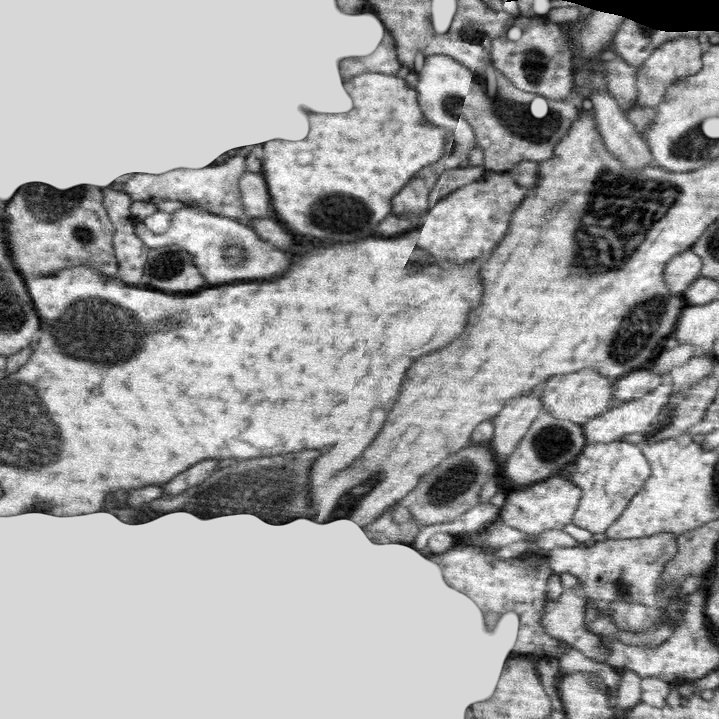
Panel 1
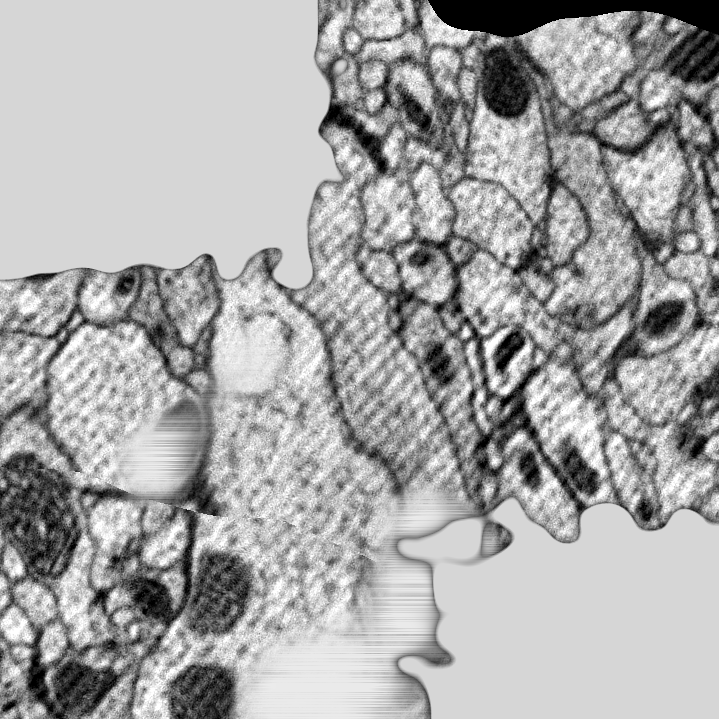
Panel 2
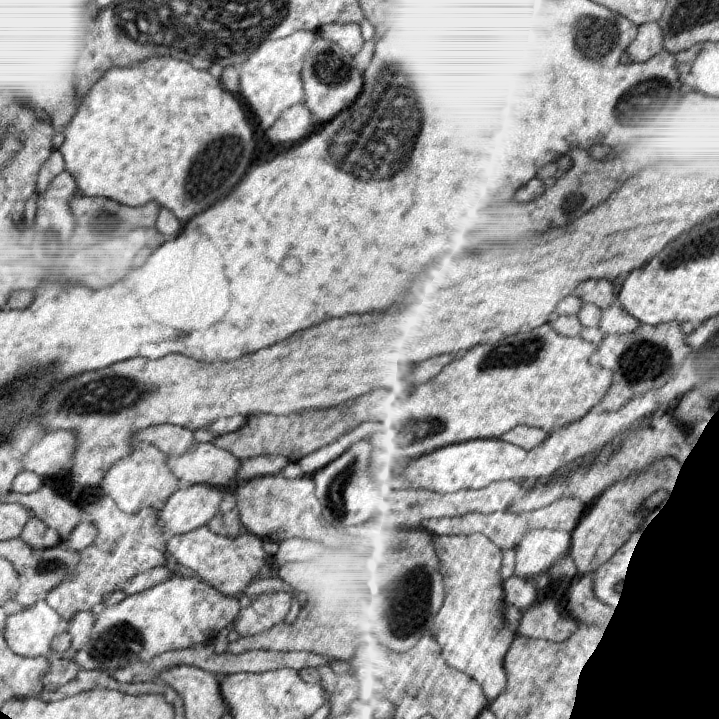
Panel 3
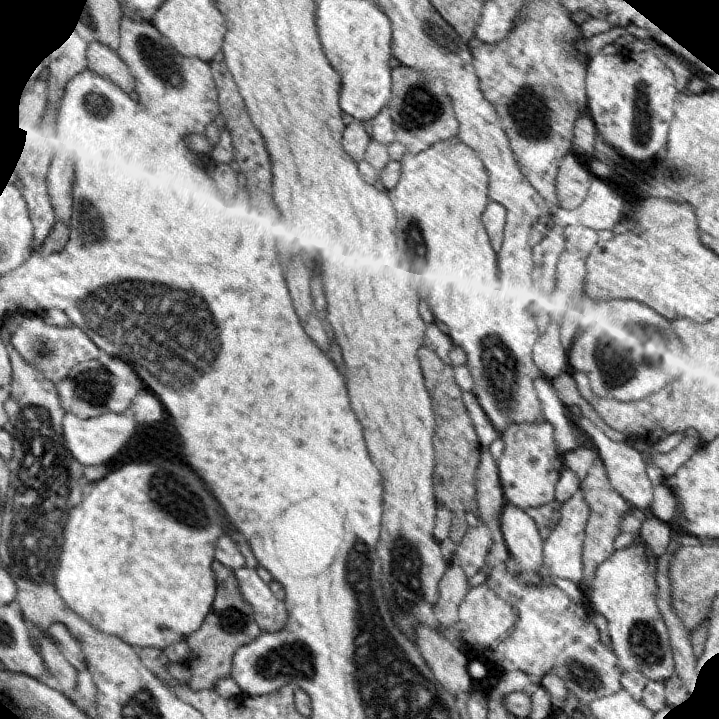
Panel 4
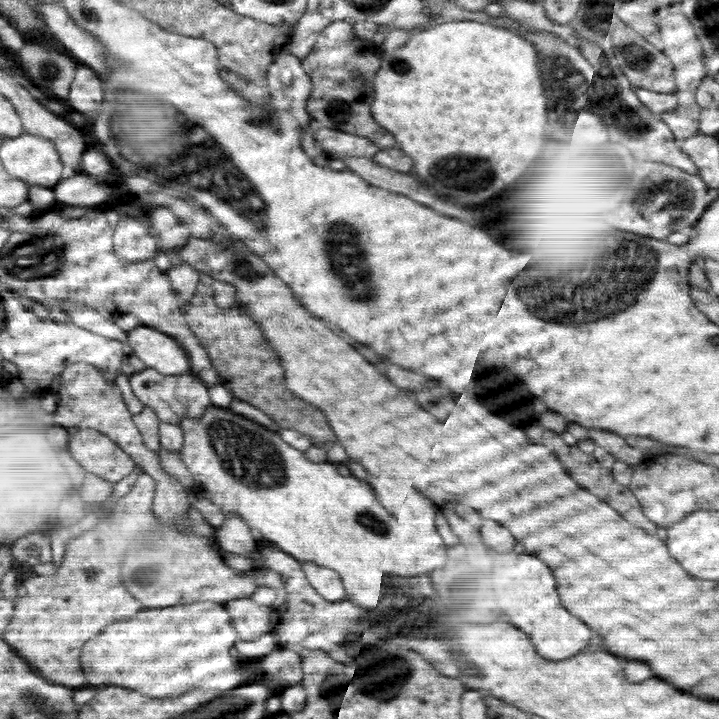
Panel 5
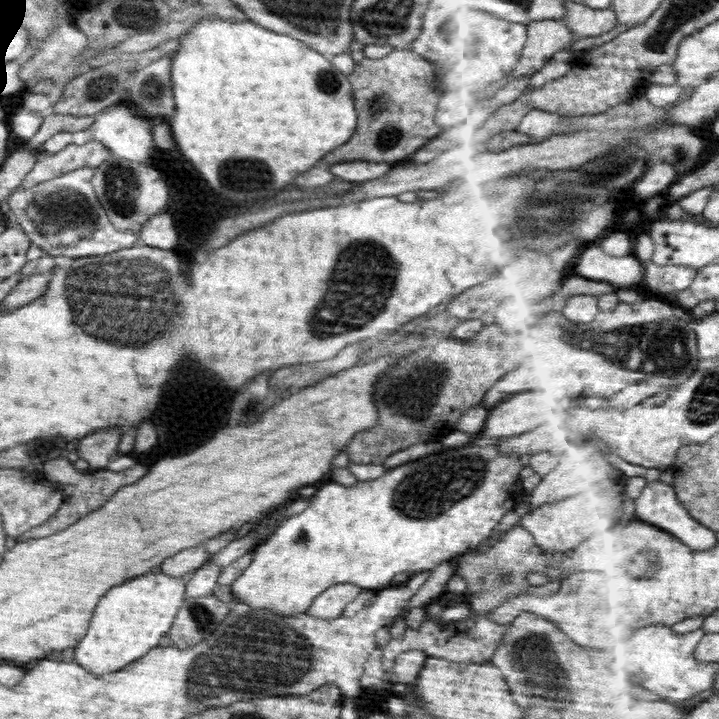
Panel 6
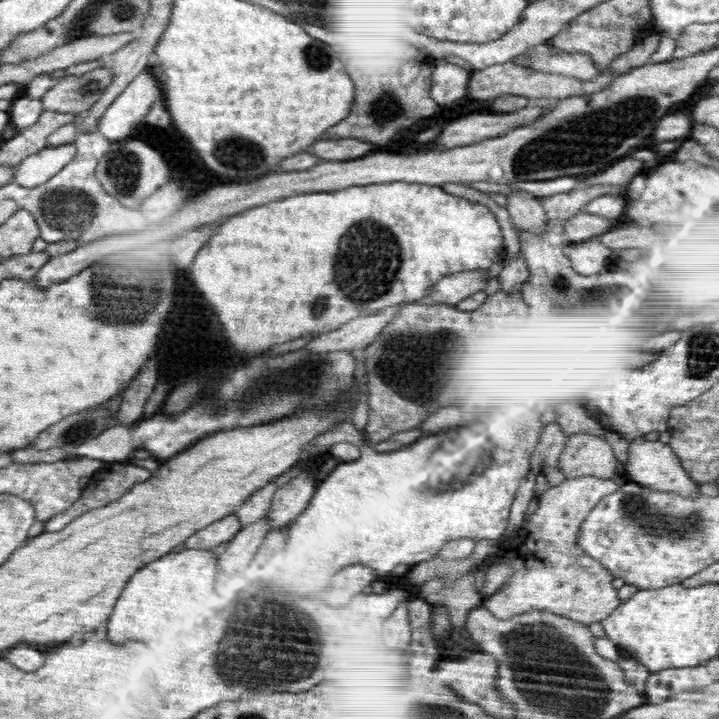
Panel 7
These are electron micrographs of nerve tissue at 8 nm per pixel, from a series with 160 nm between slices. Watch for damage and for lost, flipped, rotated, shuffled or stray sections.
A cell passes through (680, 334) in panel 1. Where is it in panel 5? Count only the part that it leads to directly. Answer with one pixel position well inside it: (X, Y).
(34, 159)

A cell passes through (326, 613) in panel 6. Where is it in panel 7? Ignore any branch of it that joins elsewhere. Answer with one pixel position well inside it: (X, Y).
(355, 578)

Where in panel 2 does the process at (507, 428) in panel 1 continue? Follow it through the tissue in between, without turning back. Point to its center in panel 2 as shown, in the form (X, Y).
(380, 268)

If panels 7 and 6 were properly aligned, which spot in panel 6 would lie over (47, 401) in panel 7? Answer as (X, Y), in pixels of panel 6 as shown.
(35, 406)

